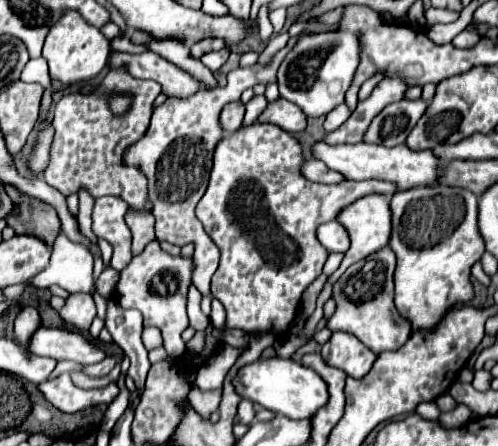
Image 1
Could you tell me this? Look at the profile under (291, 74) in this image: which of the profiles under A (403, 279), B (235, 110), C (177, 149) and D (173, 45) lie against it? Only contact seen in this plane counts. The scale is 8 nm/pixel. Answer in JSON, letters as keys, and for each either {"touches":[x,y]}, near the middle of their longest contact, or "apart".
{"A":"apart","B":"apart","C":{"touches":[283,58]},"D":"apart"}

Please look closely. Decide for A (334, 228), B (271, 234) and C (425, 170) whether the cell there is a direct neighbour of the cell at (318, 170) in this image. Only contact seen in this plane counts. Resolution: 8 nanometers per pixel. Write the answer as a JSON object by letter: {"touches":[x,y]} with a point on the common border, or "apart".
{"A":"apart","B":{"touches":[315,181]},"C":{"touches":[329,168]}}

